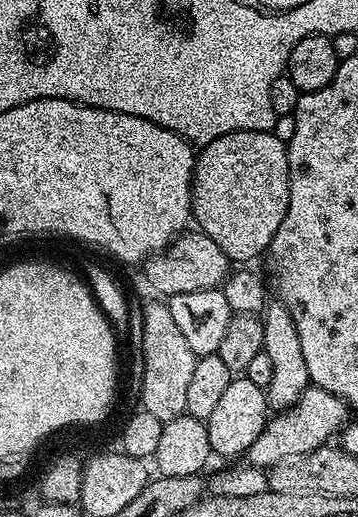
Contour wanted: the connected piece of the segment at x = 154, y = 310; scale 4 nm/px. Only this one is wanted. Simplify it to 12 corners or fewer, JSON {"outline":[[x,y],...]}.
{"outline":[[167,303],[143,308],[139,404],[188,412],[197,357]]}

